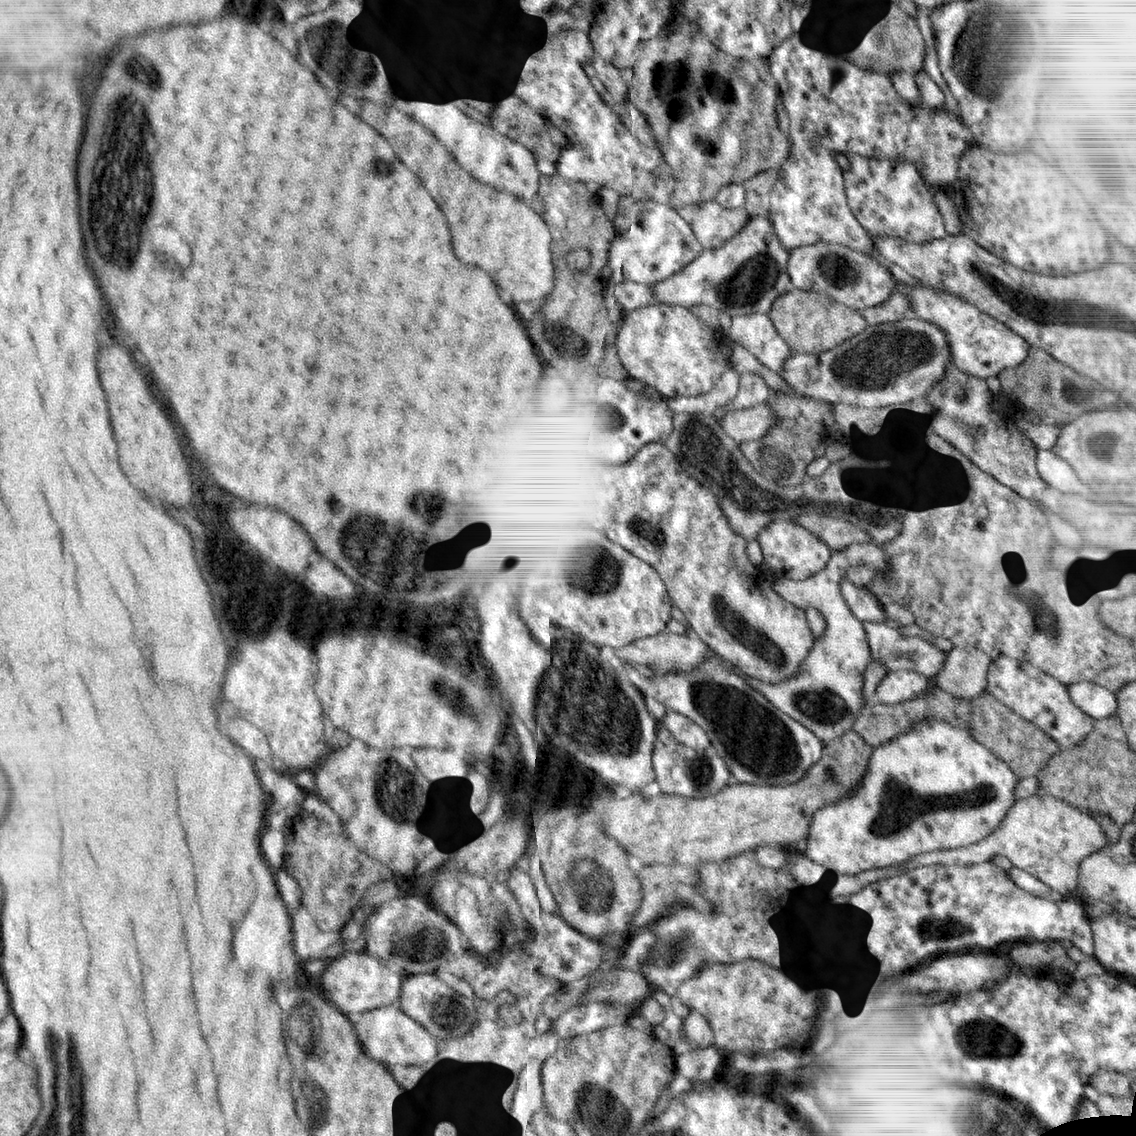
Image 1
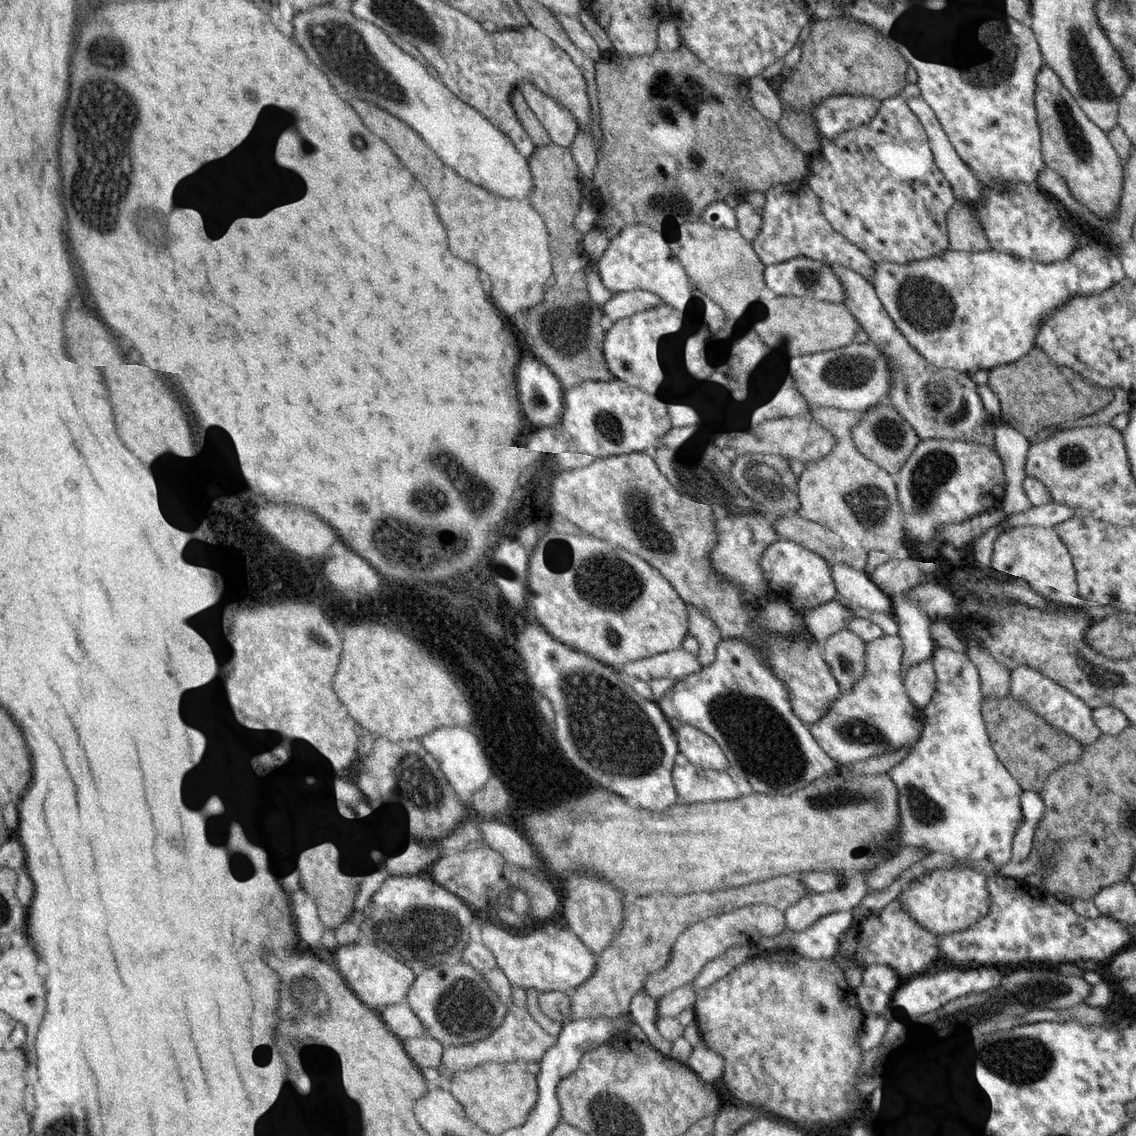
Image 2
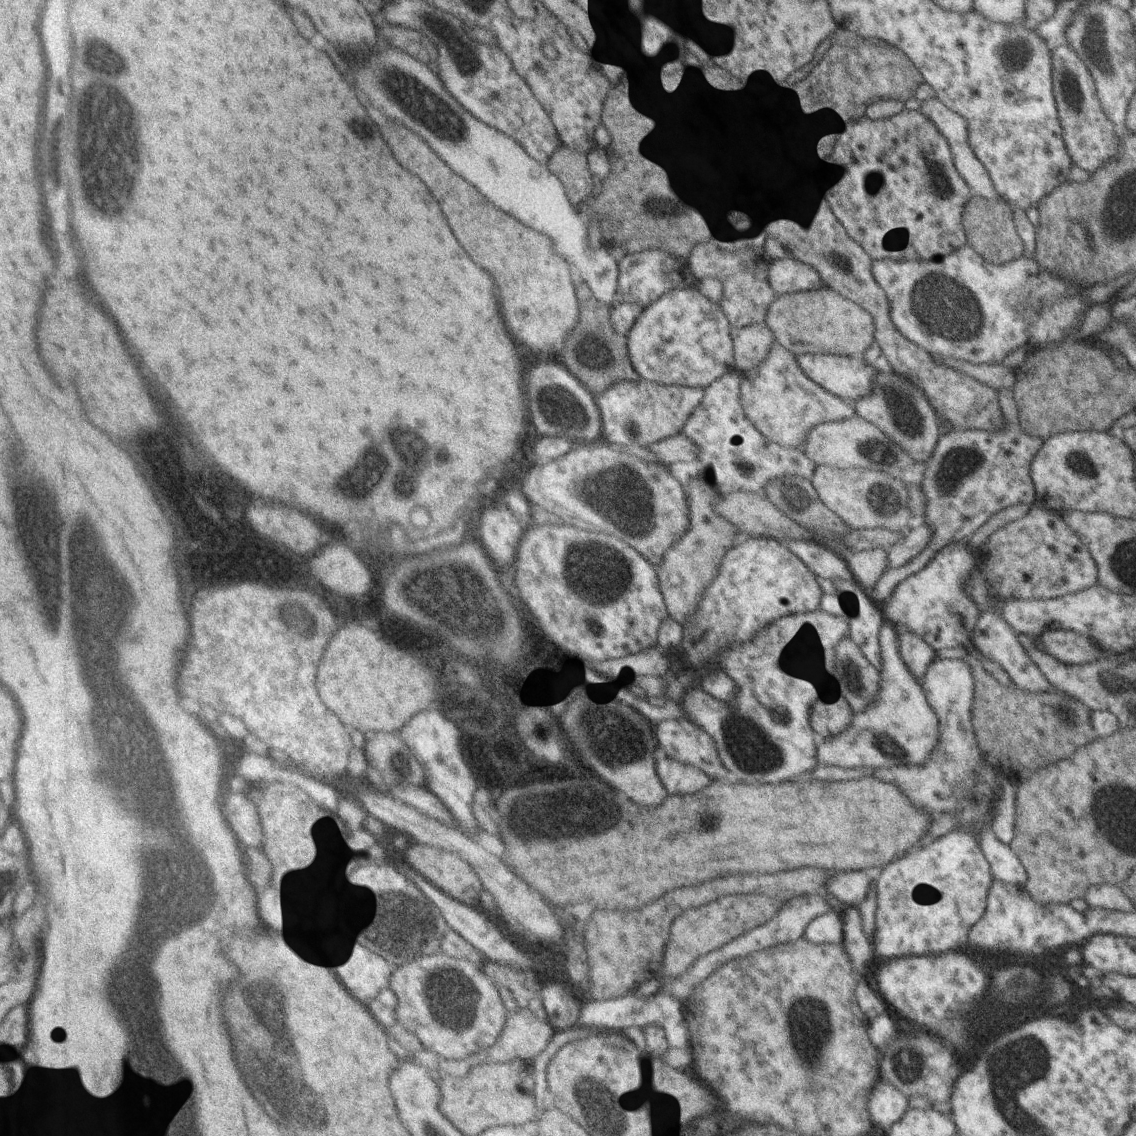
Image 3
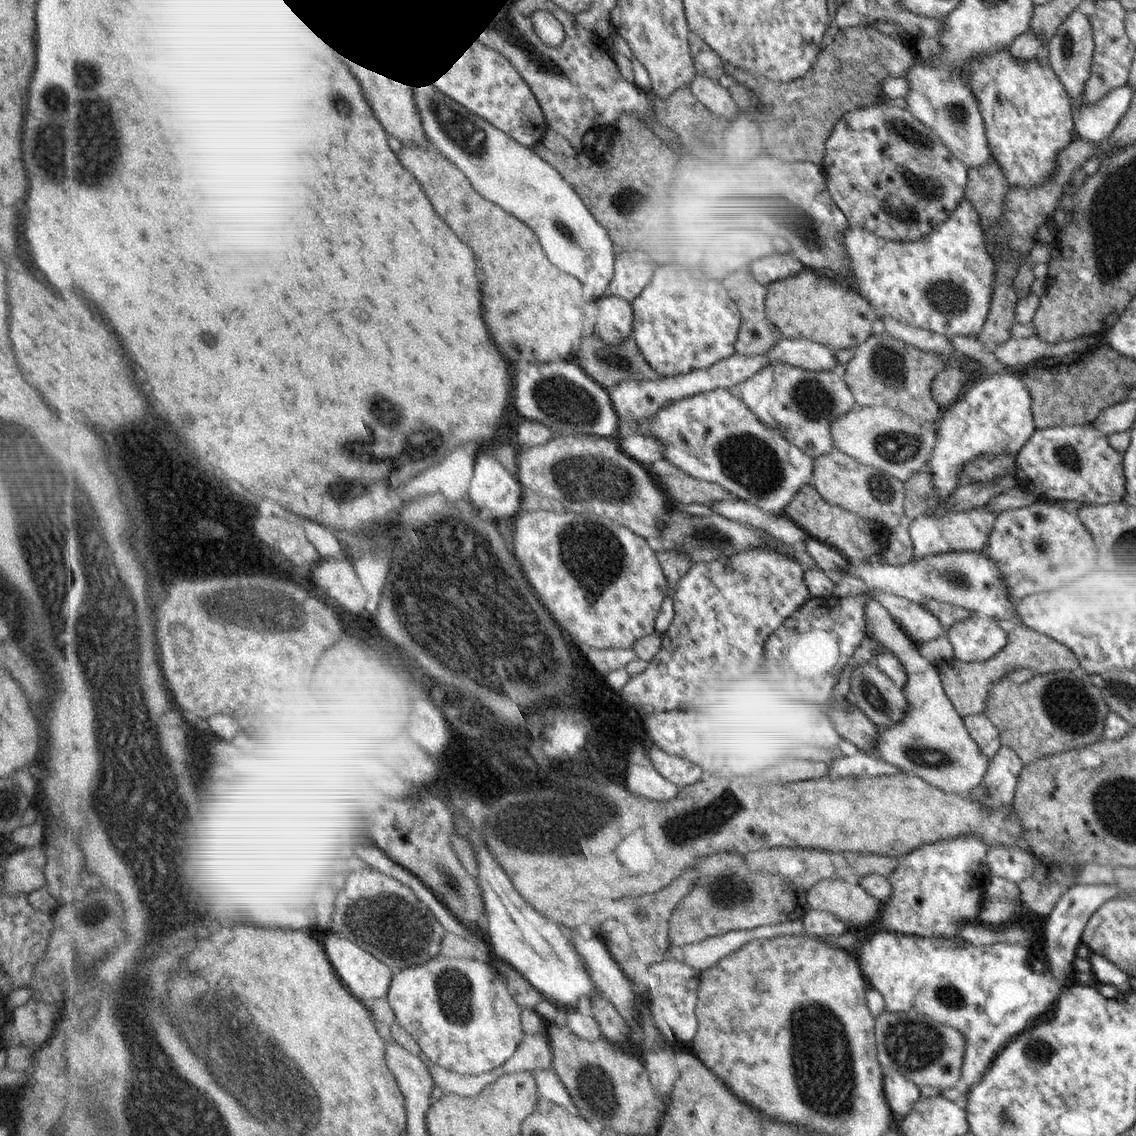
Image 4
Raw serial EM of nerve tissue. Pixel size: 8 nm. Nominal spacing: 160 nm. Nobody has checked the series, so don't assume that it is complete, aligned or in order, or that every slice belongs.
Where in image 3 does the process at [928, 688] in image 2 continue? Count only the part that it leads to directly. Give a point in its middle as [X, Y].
[916, 654]

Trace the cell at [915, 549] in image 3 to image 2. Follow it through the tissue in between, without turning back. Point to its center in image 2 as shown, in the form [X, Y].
[894, 578]

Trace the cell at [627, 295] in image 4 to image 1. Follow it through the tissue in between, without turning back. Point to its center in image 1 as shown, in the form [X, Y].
[654, 243]

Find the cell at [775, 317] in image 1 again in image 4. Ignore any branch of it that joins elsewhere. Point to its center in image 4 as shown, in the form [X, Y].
[813, 305]

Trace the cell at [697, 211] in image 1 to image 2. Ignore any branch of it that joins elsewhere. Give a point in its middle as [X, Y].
[718, 261]

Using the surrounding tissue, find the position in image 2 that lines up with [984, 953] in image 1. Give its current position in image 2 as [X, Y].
[997, 970]

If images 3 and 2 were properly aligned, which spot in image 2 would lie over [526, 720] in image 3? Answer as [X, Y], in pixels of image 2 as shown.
[541, 724]

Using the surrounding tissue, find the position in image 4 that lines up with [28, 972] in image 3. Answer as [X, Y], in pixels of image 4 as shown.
[32, 981]

